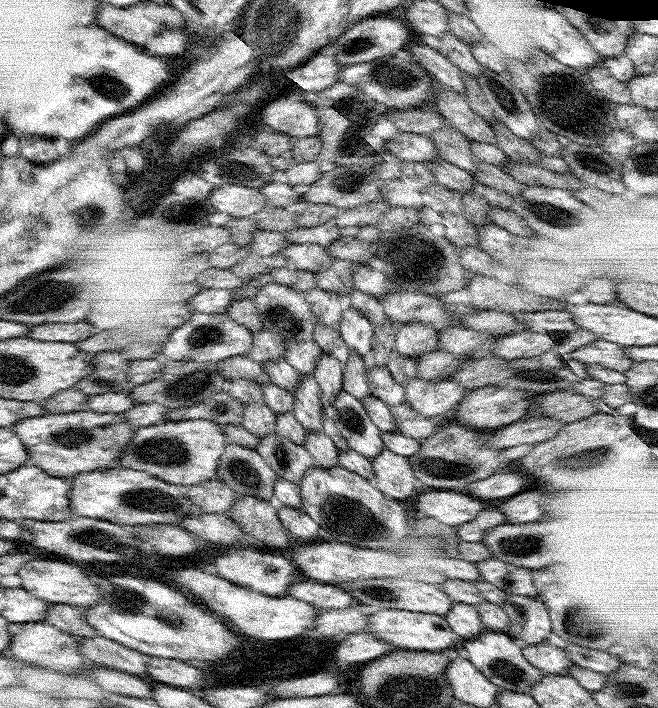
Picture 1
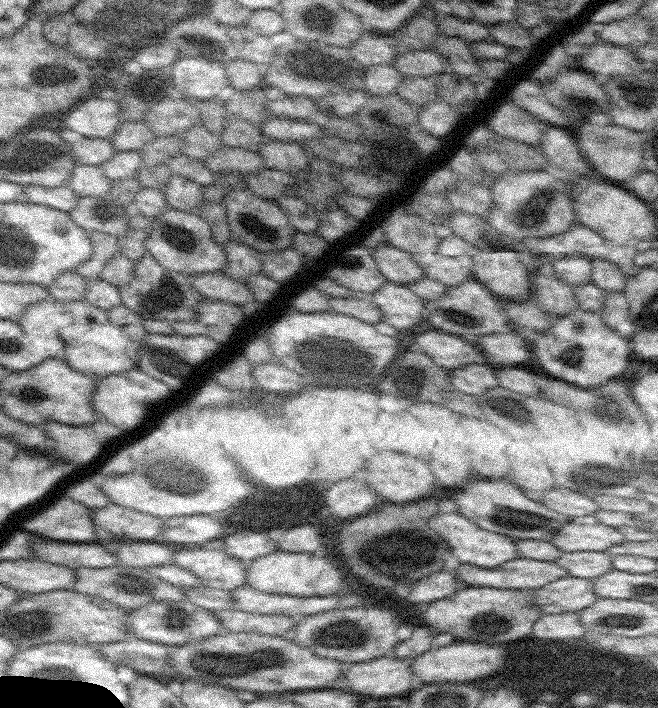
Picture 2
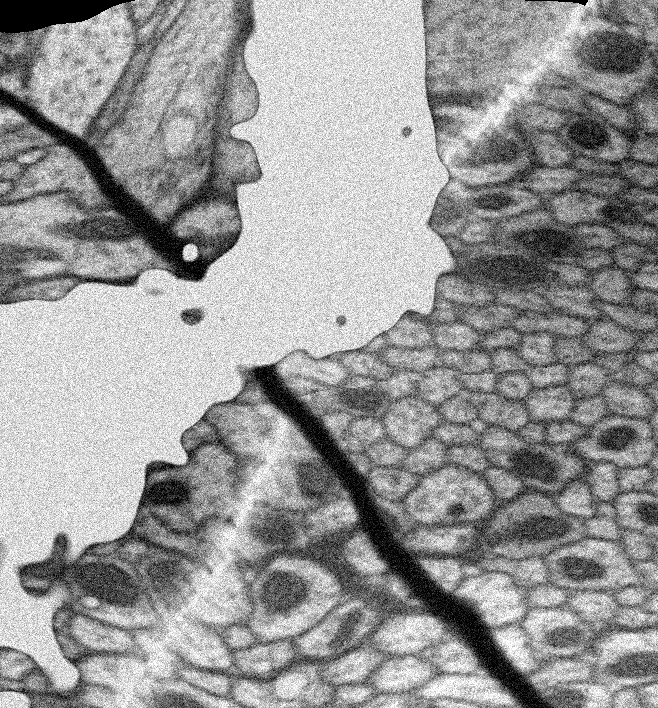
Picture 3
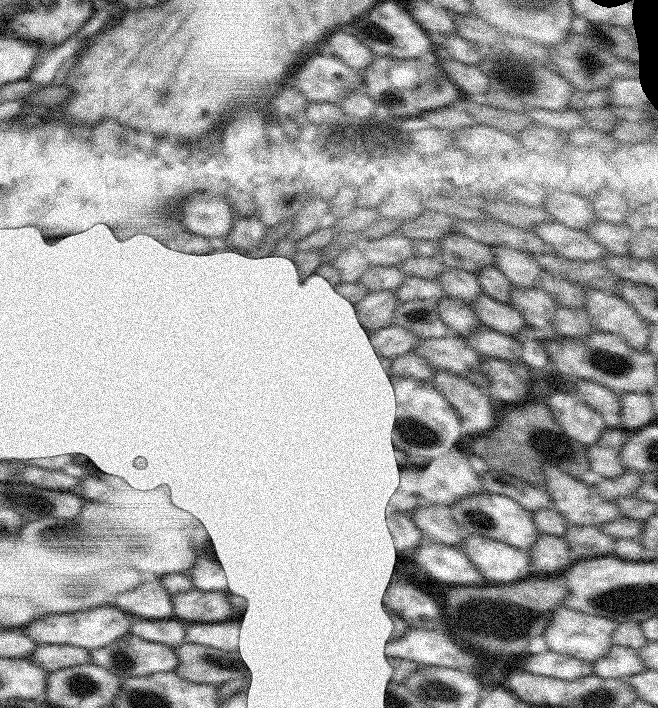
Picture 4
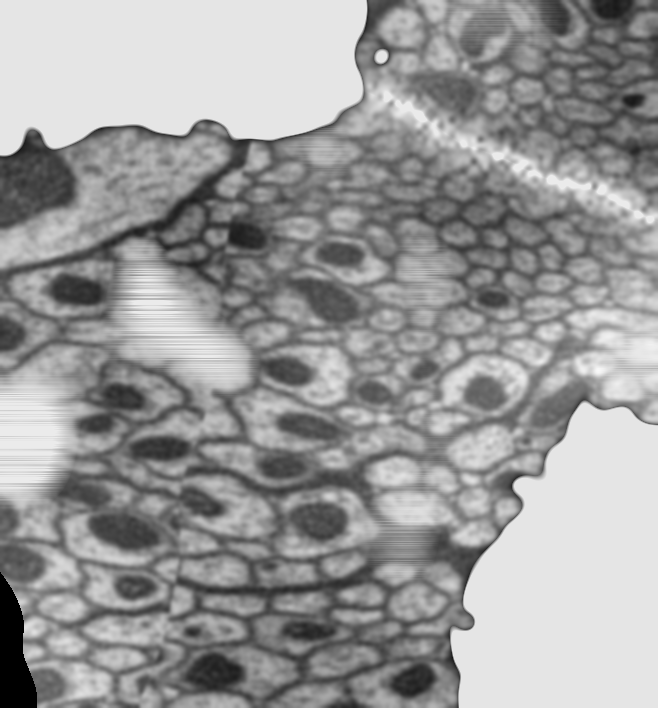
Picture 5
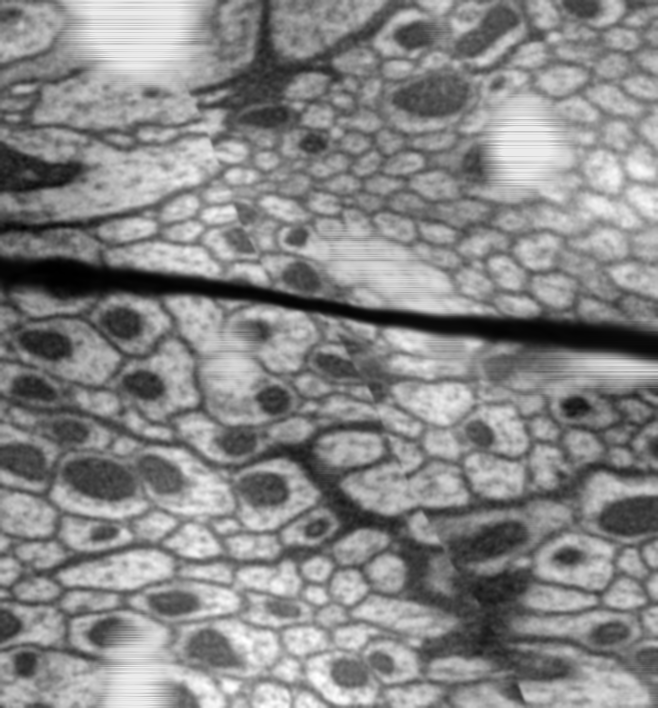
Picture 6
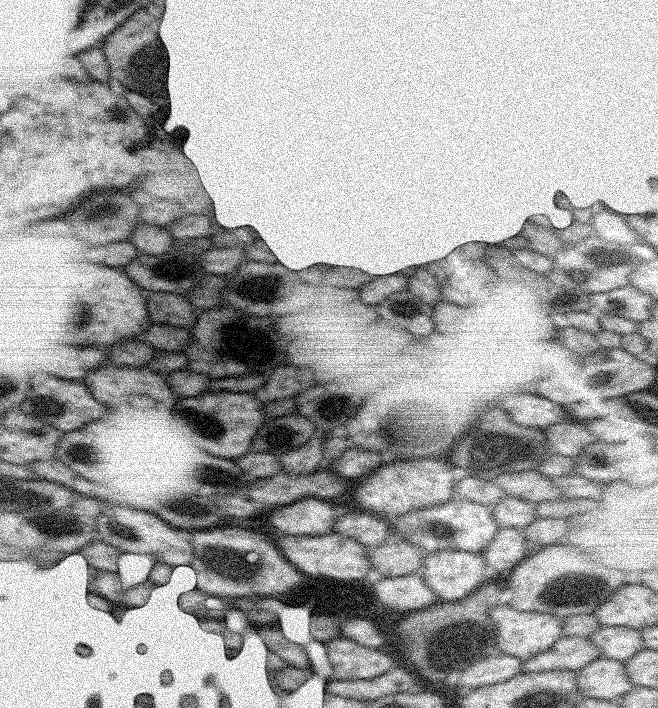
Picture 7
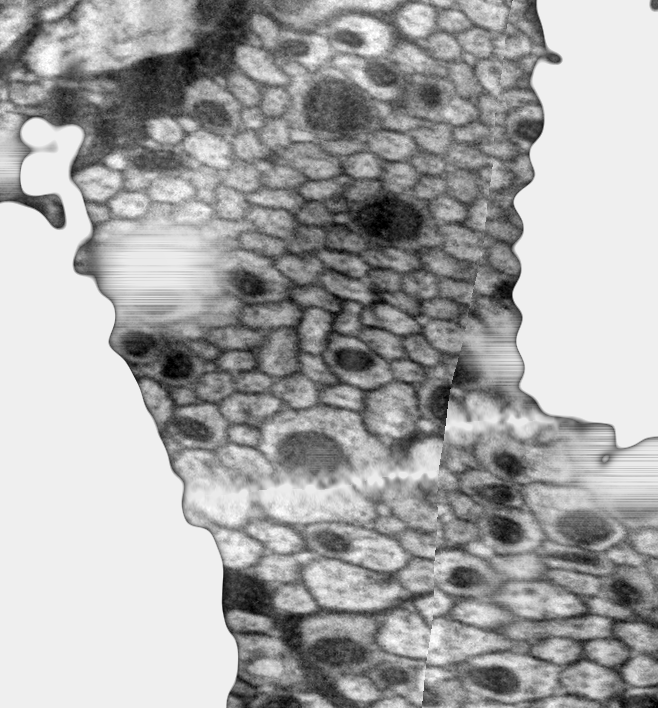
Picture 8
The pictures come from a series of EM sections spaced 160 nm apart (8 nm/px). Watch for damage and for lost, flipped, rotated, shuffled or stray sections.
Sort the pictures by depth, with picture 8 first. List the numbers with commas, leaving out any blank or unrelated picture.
8, 1, 2, 7, 5, 4, 6, 3

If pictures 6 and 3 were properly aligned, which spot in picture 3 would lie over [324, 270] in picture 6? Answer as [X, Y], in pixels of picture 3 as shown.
[309, 385]

